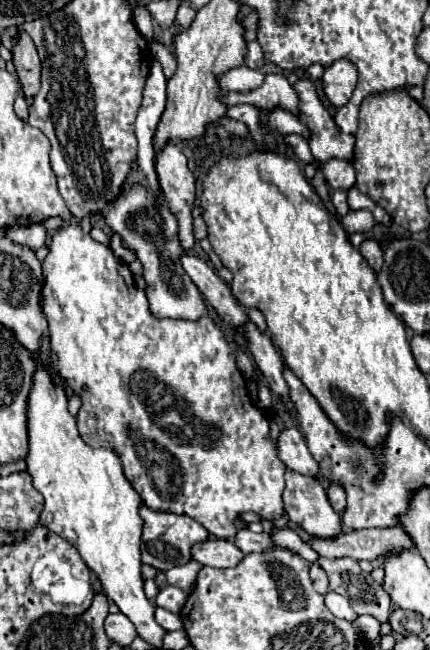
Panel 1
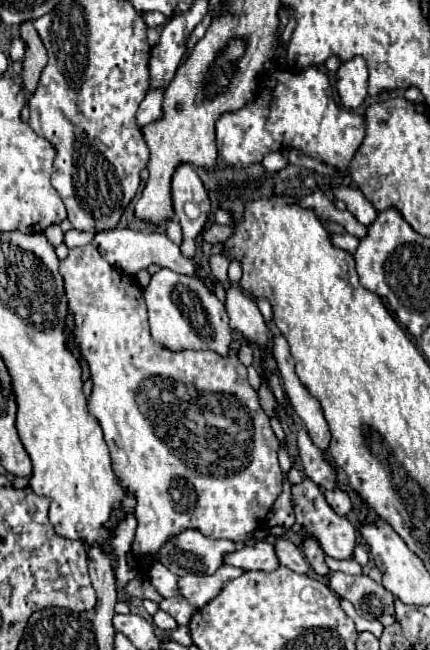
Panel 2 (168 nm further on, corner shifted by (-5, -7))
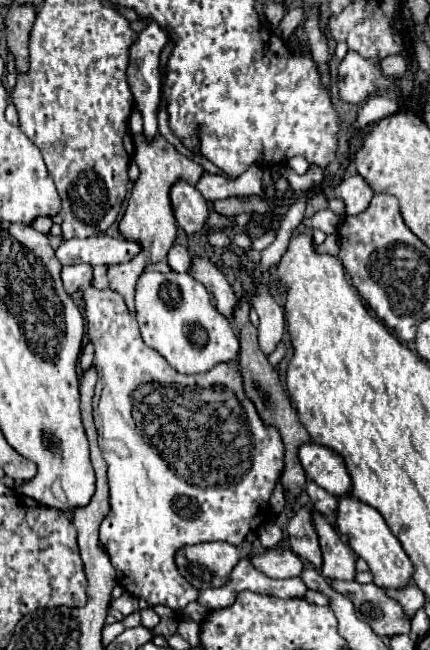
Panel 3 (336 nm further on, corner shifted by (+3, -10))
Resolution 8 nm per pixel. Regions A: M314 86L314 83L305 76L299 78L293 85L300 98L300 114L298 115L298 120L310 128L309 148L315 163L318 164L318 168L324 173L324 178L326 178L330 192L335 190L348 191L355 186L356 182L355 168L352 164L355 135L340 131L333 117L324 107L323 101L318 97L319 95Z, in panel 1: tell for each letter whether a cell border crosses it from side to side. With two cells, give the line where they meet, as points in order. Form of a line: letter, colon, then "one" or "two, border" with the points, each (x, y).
A: two, border (351, 161), (333, 158), (318, 165)

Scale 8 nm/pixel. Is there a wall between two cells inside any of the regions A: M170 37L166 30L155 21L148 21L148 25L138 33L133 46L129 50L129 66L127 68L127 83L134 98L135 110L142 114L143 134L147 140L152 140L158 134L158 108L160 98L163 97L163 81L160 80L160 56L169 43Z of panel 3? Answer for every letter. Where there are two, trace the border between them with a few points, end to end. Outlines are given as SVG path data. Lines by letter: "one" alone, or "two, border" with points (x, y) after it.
A: one

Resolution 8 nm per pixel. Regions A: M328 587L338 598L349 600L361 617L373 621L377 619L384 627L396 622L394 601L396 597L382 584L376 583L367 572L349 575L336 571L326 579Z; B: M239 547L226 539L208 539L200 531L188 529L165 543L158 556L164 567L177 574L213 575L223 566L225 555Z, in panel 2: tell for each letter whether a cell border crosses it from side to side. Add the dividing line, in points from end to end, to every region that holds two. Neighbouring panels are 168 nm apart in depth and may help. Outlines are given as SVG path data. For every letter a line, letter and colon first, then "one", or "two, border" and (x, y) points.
A: one
B: one

